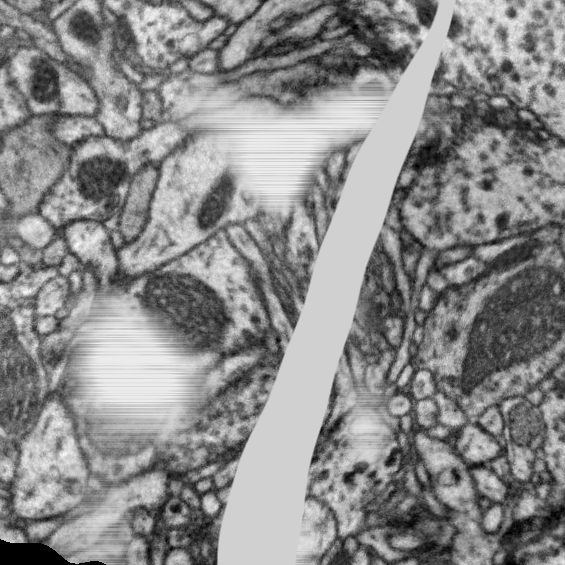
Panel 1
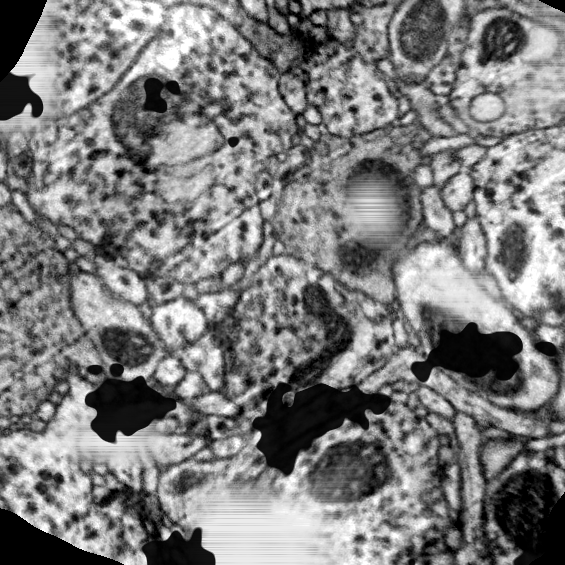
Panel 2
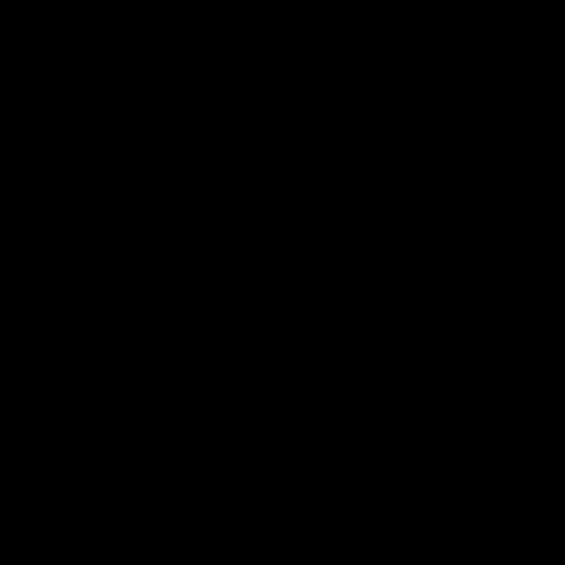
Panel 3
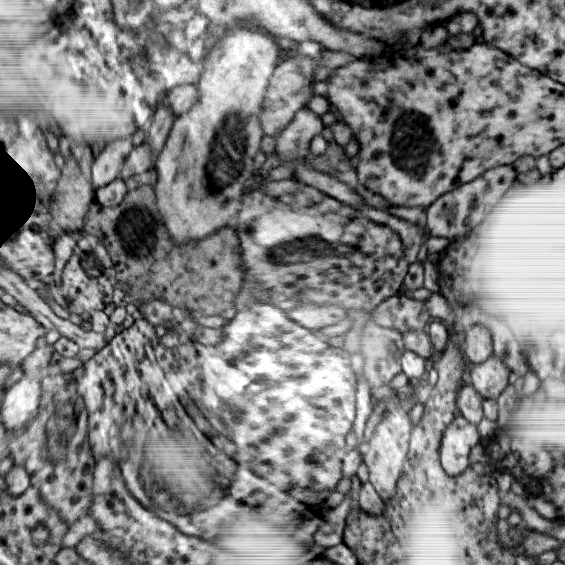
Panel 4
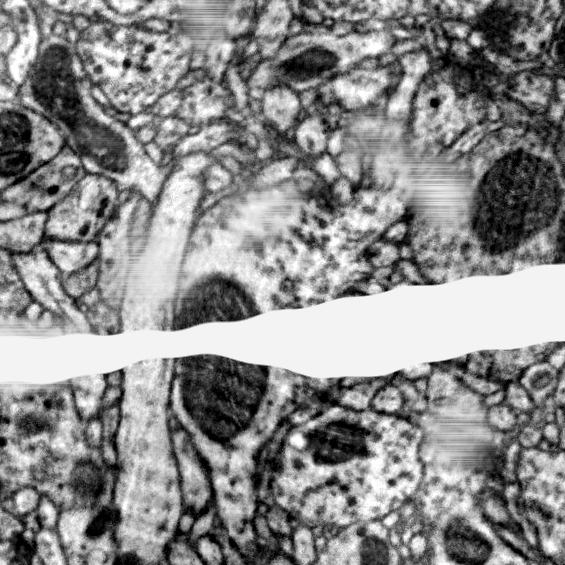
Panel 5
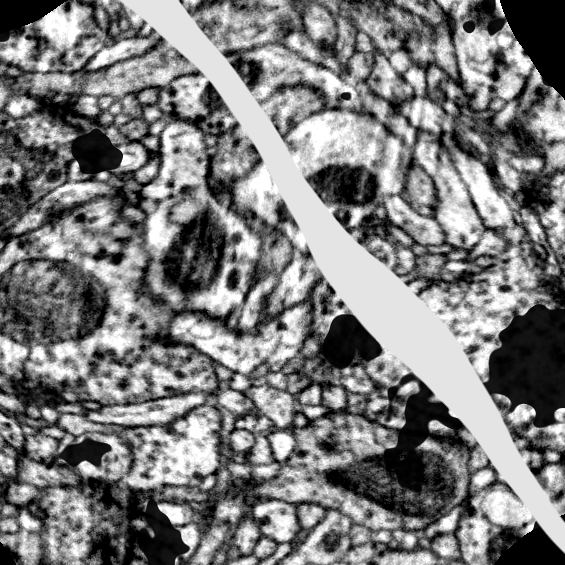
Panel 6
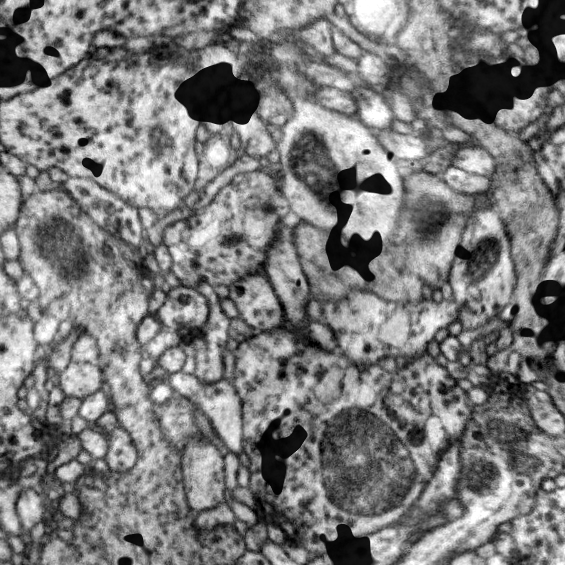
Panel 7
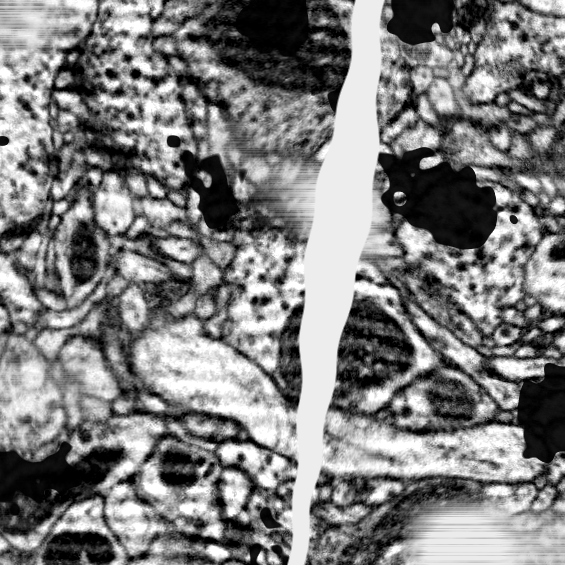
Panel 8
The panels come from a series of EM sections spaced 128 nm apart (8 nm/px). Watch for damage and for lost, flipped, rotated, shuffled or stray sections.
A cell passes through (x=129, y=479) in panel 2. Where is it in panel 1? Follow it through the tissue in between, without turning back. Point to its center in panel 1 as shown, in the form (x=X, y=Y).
(x=473, y=445)

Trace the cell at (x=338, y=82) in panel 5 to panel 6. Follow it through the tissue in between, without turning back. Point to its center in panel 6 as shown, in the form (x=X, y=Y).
(x=456, y=215)

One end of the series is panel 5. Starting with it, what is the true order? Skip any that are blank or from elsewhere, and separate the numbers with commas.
5, 8, 1, 6, 7, 4, 2

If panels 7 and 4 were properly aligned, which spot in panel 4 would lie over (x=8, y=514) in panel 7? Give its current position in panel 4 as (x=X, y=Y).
(x=547, y=537)

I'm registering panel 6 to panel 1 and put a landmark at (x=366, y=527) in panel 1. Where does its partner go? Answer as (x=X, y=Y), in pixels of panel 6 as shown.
(x=136, y=504)

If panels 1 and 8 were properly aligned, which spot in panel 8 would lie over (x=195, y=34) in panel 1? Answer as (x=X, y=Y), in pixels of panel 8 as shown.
(x=18, y=364)

